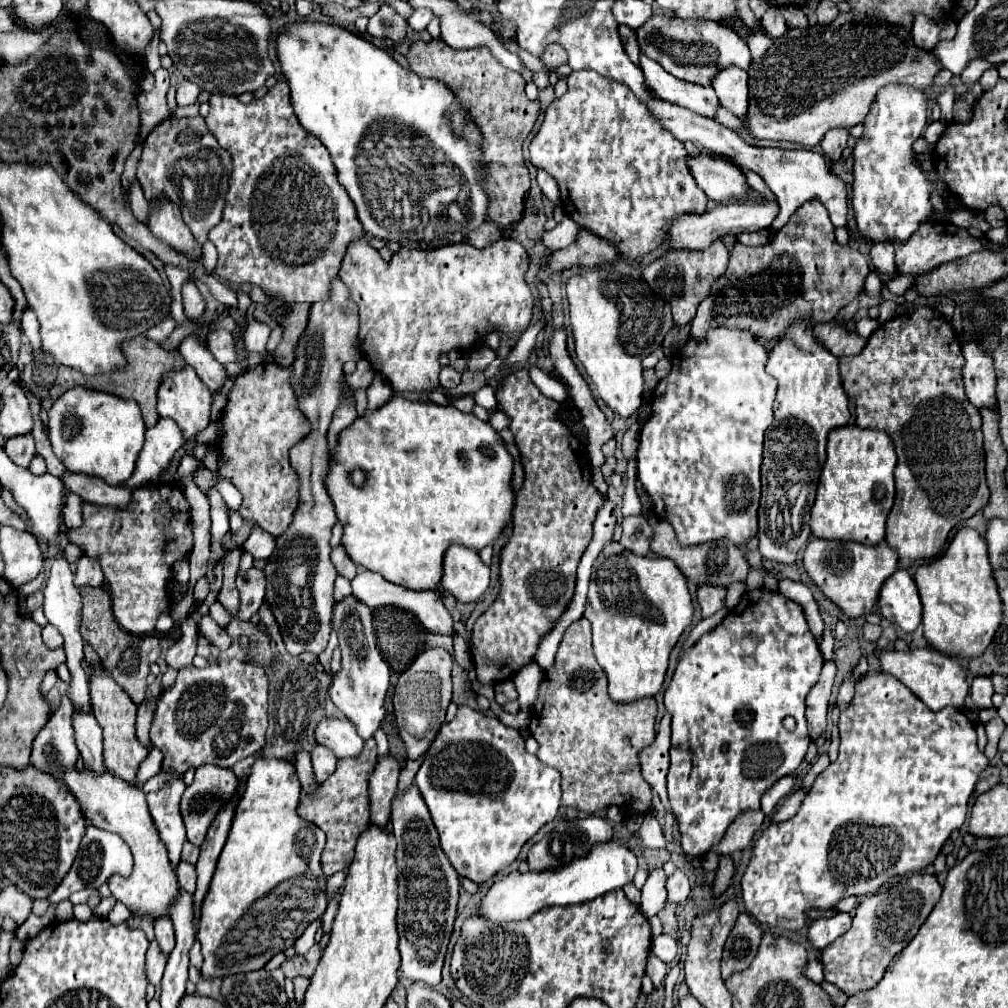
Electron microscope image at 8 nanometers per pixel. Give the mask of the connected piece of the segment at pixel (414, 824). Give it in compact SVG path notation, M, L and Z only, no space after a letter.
M415 784L409 786L403 794L395 796L391 822L397 840L395 858L399 868L399 910L397 910L399 952L401 952L399 974L411 982L423 982L425 986L435 988L441 982L443 958L455 922L457 894L459 894L457 872L439 846L437 828L433 826L429 810Z

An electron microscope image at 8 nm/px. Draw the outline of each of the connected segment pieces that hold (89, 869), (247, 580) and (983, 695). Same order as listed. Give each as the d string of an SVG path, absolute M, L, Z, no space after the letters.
M87 826L87 832L85 832L85 836L81 840L81 848L79 850L81 852L75 858L69 874L63 878L63 882L57 886L57 890L51 894L51 898L49 898L51 904L59 904L61 900L67 900L73 892L79 892L83 888L101 888L115 874L129 876L129 872L133 868L133 858L131 858L129 846L117 834L99 830L95 826Z
M249 568L247 572L239 572L235 578L237 590L241 594L241 618L249 620L265 598L265 572L259 568Z
M977 676L973 678L973 684L969 688L969 696L977 708L991 708L991 696L993 696L993 684L991 678Z

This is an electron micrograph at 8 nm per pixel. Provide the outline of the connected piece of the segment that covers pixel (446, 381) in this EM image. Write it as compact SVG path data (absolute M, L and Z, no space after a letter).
M443 366L441 374L439 374L439 380L441 380L443 388L455 388L461 382L461 374L455 372L451 366Z

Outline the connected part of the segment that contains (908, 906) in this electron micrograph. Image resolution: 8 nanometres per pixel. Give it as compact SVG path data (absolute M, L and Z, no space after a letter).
M913 874L889 890L867 896L855 910L851 930L823 950L825 980L839 986L847 996L873 988L883 978L889 962L913 940L939 898L941 886L933 874Z

